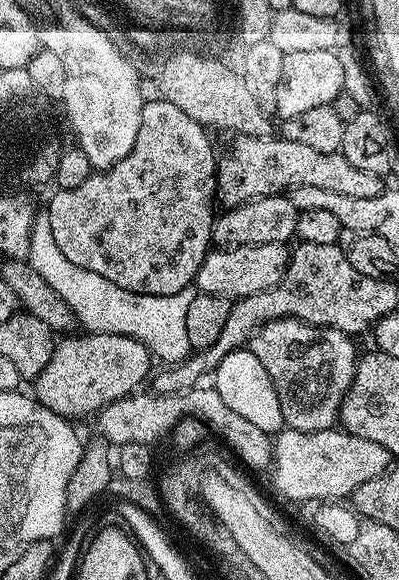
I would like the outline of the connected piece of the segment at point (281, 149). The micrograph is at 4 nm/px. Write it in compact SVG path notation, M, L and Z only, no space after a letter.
M242 134L232 140L231 150L222 153L217 166L219 200L229 208L254 202L267 194L285 194L300 186L327 188L327 192L356 197L379 196L383 189L382 175L355 168L340 152L319 152L308 144L295 144L295 140L280 136L256 138Z

